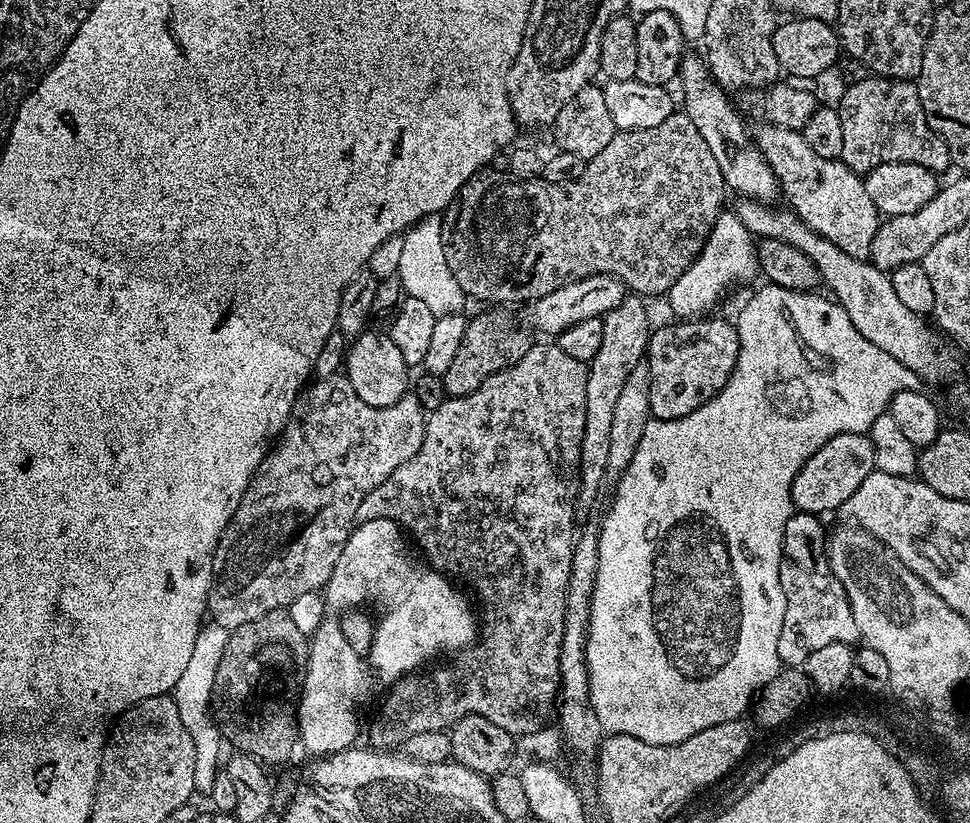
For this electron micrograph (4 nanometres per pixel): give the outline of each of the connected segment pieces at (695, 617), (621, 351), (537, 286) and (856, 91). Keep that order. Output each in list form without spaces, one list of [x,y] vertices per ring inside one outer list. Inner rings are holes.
[[[765,283],[763,287],[758,289],[749,298],[748,308],[744,308],[740,312],[740,320],[738,319],[738,342],[740,343],[738,346],[738,358],[729,380],[722,386],[720,393],[713,400],[706,401],[705,404],[701,404],[700,407],[695,408],[690,414],[686,414],[677,420],[649,419],[646,430],[642,430],[642,440],[638,442],[638,448],[634,450],[626,470],[621,472],[619,480],[615,481],[614,488],[616,488],[616,493],[612,496],[612,505],[609,506],[608,513],[604,516],[604,521],[598,525],[600,533],[598,538],[598,564],[594,586],[592,587],[592,601],[588,611],[588,641],[586,642],[588,704],[591,707],[592,713],[596,715],[596,719],[600,721],[601,729],[607,730],[609,733],[621,736],[639,736],[651,744],[677,744],[686,738],[690,738],[695,732],[701,732],[710,726],[718,726],[727,720],[741,719],[745,715],[743,713],[744,707],[747,704],[749,707],[750,701],[759,693],[760,689],[764,685],[769,684],[773,678],[781,675],[782,661],[778,654],[778,634],[782,634],[782,618],[786,614],[786,598],[784,597],[784,591],[780,582],[780,558],[784,549],[786,522],[792,517],[794,511],[792,483],[795,480],[795,476],[802,470],[803,464],[820,447],[825,446],[826,442],[830,442],[835,435],[840,435],[846,430],[871,429],[872,423],[889,411],[892,400],[899,392],[911,392],[917,387],[918,377],[916,373],[910,371],[906,366],[902,366],[902,362],[890,358],[890,354],[886,354],[886,350],[878,350],[878,346],[874,346],[874,342],[862,338],[862,334],[858,334],[854,322],[850,322],[850,314],[846,314],[844,307],[836,303],[835,299],[829,298],[827,295],[825,295],[826,297],[820,296],[821,294],[816,292],[786,292],[776,284]]]
[[[625,298],[617,308],[610,310],[602,316],[604,329],[602,330],[602,346],[598,346],[598,354],[588,364],[588,377],[586,378],[586,426],[582,430],[582,450],[580,451],[580,475],[578,477],[578,504],[579,507],[588,508],[596,500],[600,492],[600,483],[608,480],[606,461],[610,455],[610,425],[614,419],[614,405],[618,402],[622,385],[626,378],[630,378],[630,370],[638,366],[645,359],[648,350],[648,312],[644,309],[645,301],[640,298]]]
[[[673,114],[666,118],[666,122],[658,122],[658,126],[646,126],[629,132],[617,131],[602,154],[596,156],[596,164],[585,163],[582,174],[573,181],[564,181],[561,184],[552,184],[541,178],[530,180],[519,179],[507,171],[488,172],[481,170],[473,174],[464,183],[455,200],[448,205],[442,216],[444,226],[444,249],[446,250],[446,262],[450,266],[450,272],[458,282],[458,286],[469,296],[477,296],[480,300],[489,300],[492,304],[524,304],[543,298],[559,287],[568,283],[574,283],[584,277],[594,275],[611,274],[624,282],[633,293],[641,297],[656,296],[667,293],[678,278],[682,278],[684,271],[700,257],[705,242],[708,241],[710,230],[714,222],[719,218],[724,204],[724,192],[726,185],[724,175],[714,158],[710,154],[710,146],[706,146],[706,138],[698,134],[698,126],[690,122],[687,114]]]
[[[865,75],[865,80],[852,84],[838,103],[842,118],[842,154],[847,168],[867,174],[880,164],[906,162],[917,164],[937,174],[950,168],[948,151],[942,138],[930,130],[915,83],[891,80],[885,76]]]

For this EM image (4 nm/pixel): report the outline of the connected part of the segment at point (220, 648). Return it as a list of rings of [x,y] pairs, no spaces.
[[[215,622],[205,623],[198,634],[198,642],[194,642],[194,654],[190,654],[190,662],[186,665],[182,678],[178,678],[174,689],[178,718],[182,718],[182,726],[186,726],[186,734],[190,734],[190,742],[194,742],[196,755],[194,782],[196,792],[200,794],[211,793],[215,776],[222,764],[222,756],[220,760],[222,737],[213,713],[212,716],[208,713],[208,707],[211,709],[214,704],[218,666],[222,662],[222,654],[226,654],[226,642],[229,635],[229,629],[218,626]]]

